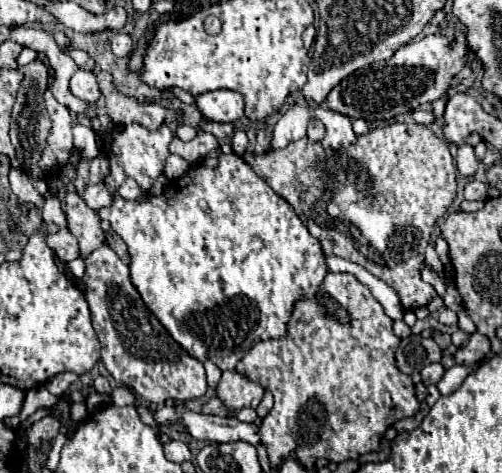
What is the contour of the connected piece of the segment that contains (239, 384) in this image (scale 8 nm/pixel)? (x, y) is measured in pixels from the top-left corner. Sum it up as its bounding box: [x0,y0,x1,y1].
[217,371,263,413]

